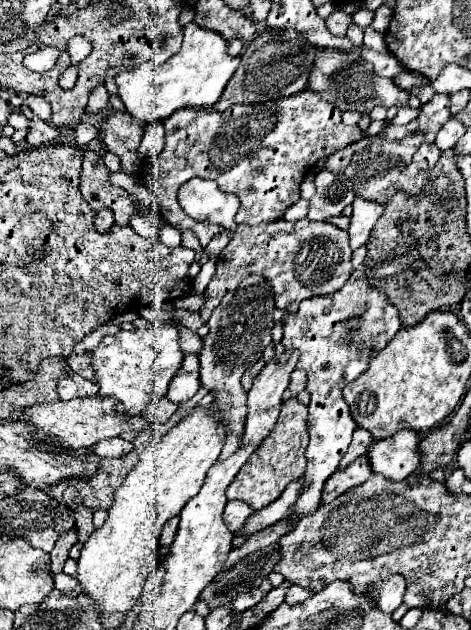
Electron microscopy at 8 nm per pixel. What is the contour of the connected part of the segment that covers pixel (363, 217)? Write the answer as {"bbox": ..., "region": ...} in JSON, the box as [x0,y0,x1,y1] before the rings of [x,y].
{"bbox":[348,198,384,250],"region":[[[356,198],[352,202],[352,208],[354,208],[354,212],[350,218],[348,234],[350,234],[350,248],[356,250],[356,248],[366,244],[374,224],[378,222],[378,218],[384,212],[384,206],[370,202],[370,200],[364,200],[364,198]]]}

